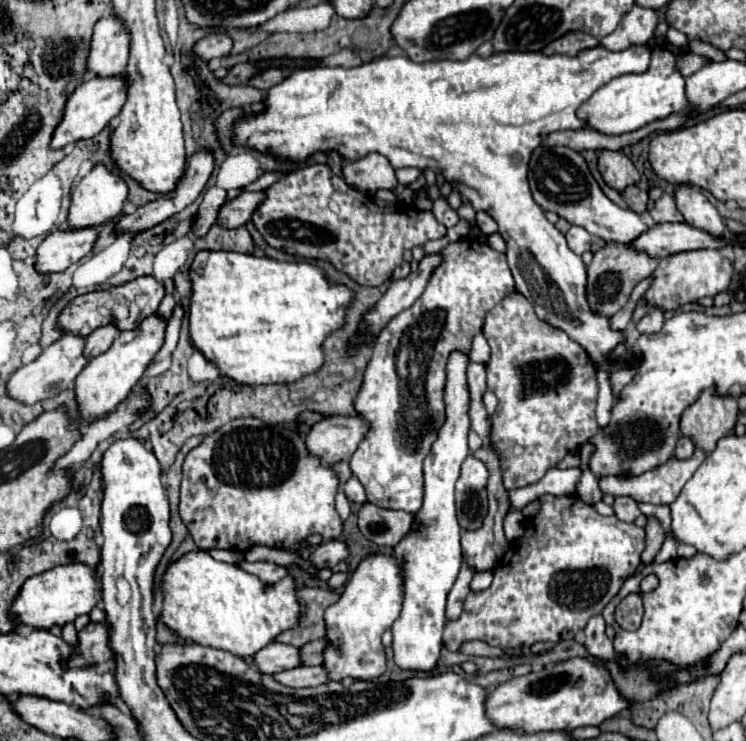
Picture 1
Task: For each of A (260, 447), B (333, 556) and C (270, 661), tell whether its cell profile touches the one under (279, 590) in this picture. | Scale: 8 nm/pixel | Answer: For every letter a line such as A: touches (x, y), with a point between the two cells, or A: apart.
A: touches (204, 550)
B: apart
C: touches (264, 648)

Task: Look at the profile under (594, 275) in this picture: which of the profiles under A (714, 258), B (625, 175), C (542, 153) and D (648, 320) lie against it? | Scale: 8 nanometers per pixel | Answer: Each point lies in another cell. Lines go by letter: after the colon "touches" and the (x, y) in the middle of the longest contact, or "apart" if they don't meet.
A: touches (656, 267)
B: apart
C: touches (619, 242)
D: apart

